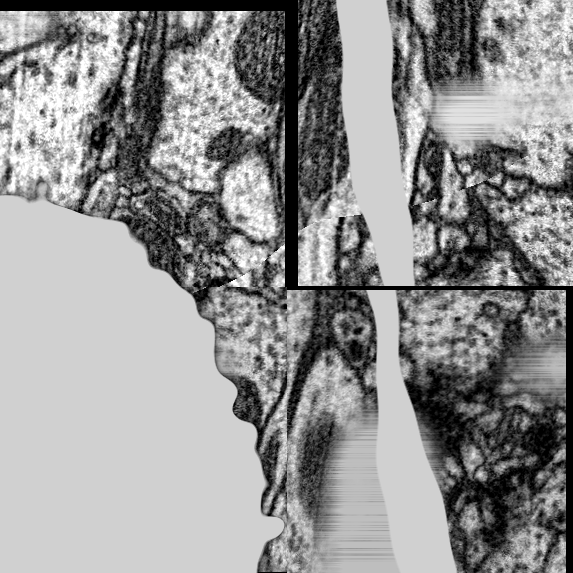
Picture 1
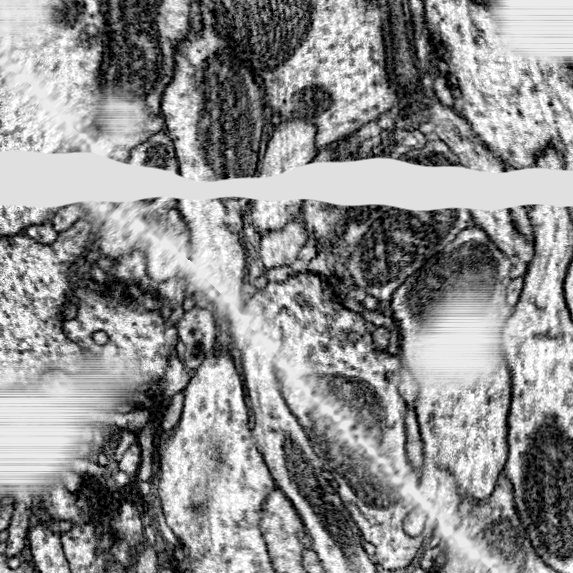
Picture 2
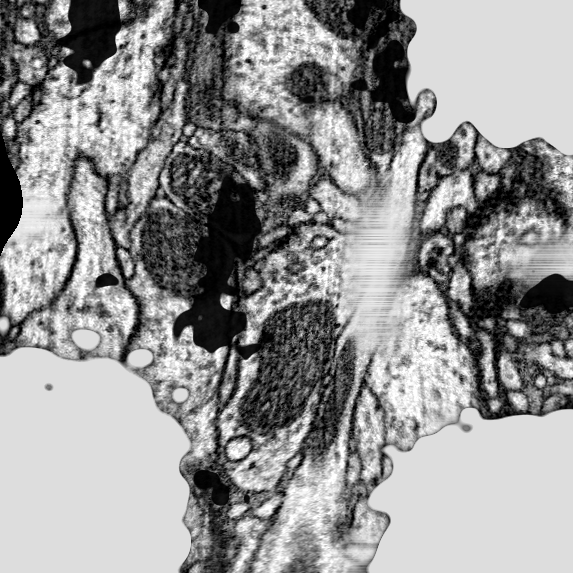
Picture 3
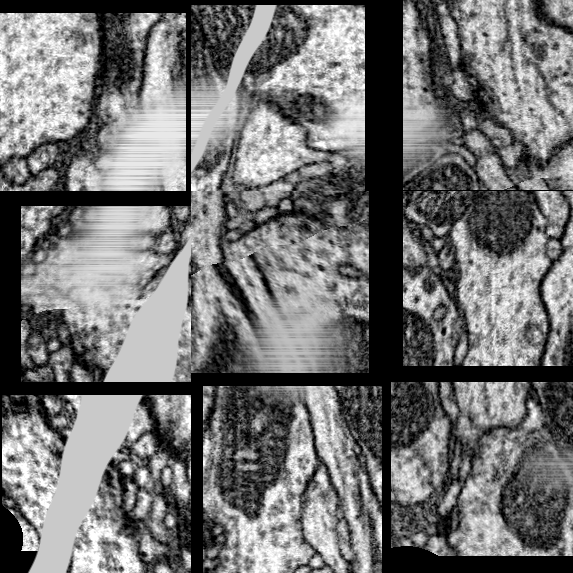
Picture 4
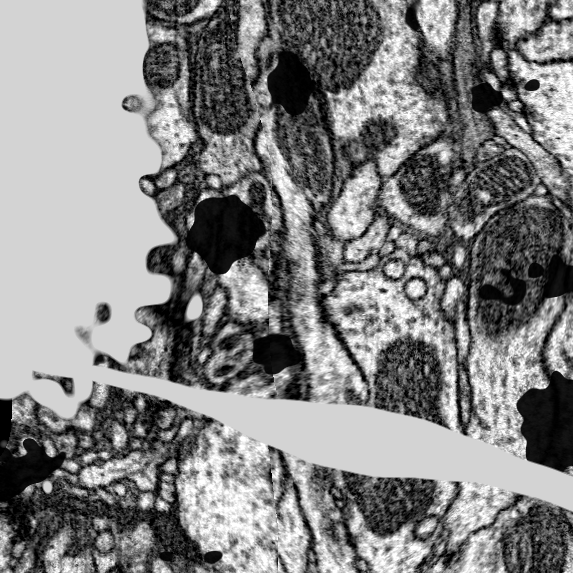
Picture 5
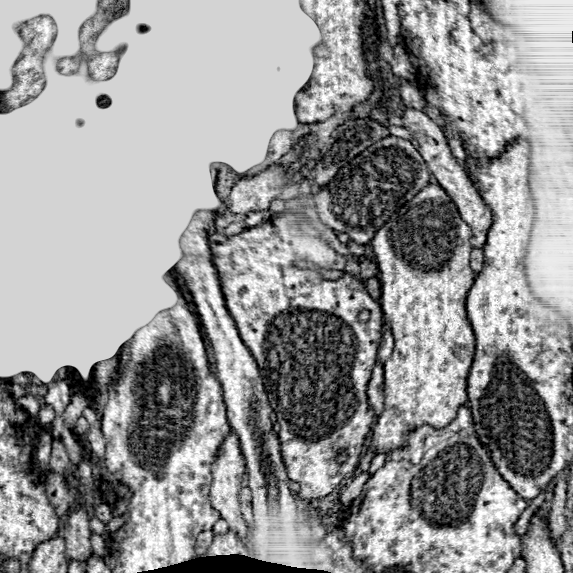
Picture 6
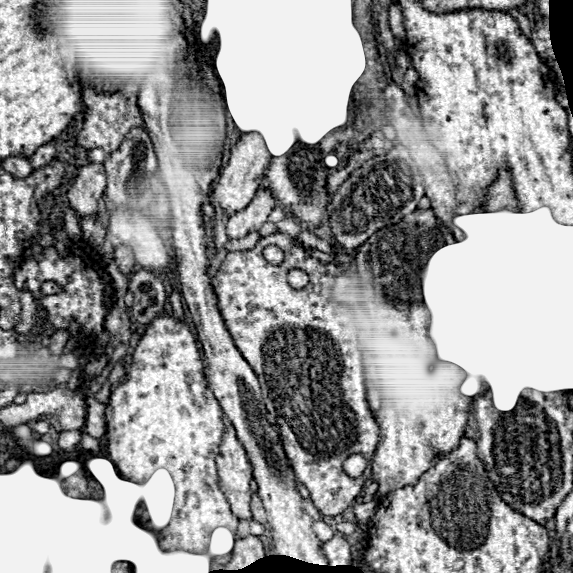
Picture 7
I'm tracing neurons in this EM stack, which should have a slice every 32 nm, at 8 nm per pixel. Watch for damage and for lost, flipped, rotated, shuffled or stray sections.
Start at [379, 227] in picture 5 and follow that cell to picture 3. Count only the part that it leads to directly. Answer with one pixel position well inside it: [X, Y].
[339, 207]

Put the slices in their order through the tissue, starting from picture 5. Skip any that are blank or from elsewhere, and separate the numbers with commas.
5, 7, 3, 2, 1, 6, 4

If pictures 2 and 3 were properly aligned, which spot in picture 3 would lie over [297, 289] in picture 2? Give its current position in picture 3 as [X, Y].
[323, 234]

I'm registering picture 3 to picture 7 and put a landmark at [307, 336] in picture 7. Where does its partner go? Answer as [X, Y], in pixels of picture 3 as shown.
[290, 315]

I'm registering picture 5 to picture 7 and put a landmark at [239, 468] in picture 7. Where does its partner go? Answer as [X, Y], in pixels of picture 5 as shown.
[297, 536]

